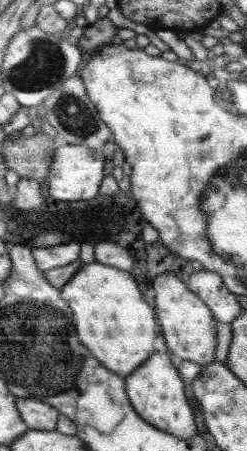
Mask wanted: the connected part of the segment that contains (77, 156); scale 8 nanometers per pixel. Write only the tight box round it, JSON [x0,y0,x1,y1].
[45,145,105,201]

